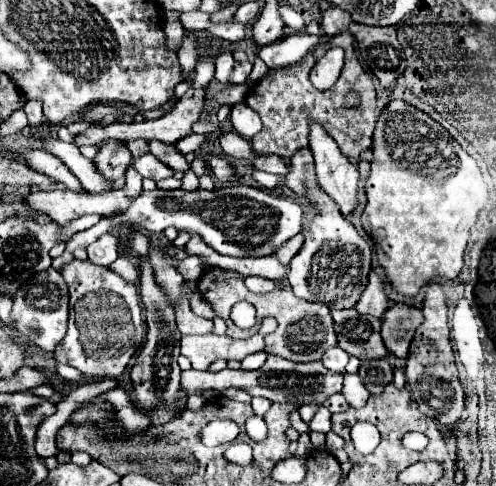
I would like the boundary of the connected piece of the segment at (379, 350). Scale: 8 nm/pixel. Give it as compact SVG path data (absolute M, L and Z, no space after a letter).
M356 309L332 311L334 329L338 335L338 347L358 359L382 359L388 349L380 337L380 319L372 315L360 315Z

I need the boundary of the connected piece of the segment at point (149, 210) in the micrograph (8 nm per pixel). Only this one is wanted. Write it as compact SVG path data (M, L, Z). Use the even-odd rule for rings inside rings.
M232 185L232 187L220 187L212 191L142 191L132 205L118 215L102 217L94 227L78 233L72 237L70 243L66 243L66 249L62 257L52 261L54 269L60 269L60 265L72 261L72 251L76 247L88 247L94 243L100 235L118 229L122 223L134 223L136 227L158 235L166 227L174 225L178 231L198 233L204 237L204 241L214 247L220 255L230 257L266 257L272 255L272 249L280 247L284 241L294 237L302 231L302 209L300 205L290 197L274 197L272 193L248 187L248 185Z

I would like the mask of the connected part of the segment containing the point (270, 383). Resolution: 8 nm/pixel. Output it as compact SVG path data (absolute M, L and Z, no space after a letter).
M268 355L266 363L258 369L258 371L230 371L224 369L220 373L210 373L210 371L182 371L182 389L186 391L186 395L198 393L198 391L206 391L206 389L214 389L216 395L222 395L224 389L228 387L236 387L246 391L252 397L266 397L270 401L276 403L296 403L296 405L304 405L304 403L324 403L330 395L340 393L342 389L342 373L334 373L330 369L326 369L320 361L314 363L294 363L288 359L280 359L278 355Z

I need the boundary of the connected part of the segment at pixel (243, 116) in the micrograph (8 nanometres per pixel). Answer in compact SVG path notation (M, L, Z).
M236 103L232 107L230 121L232 121L234 129L246 139L252 139L252 135L256 135L262 129L262 121L260 121L258 113L254 109L246 107L246 103Z

